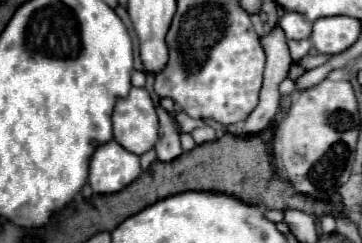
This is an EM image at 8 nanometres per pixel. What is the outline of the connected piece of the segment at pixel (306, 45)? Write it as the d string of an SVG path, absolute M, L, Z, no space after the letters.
M304 39L304 41L288 41L292 61L300 61L304 55L308 55L310 47L312 47L312 43L308 39Z

